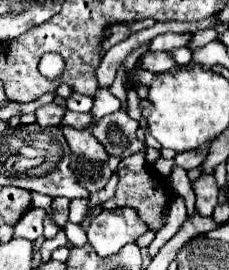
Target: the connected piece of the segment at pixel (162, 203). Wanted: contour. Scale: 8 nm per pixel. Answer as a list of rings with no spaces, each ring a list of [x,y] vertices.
[[[135,153],[133,157],[125,157],[119,163],[119,183],[115,195],[103,203],[103,209],[115,209],[115,207],[131,207],[137,211],[137,215],[143,219],[143,223],[151,229],[157,231],[163,227],[163,213],[169,205],[169,185],[165,177],[159,173],[153,175],[151,167],[147,167],[145,153]]]

